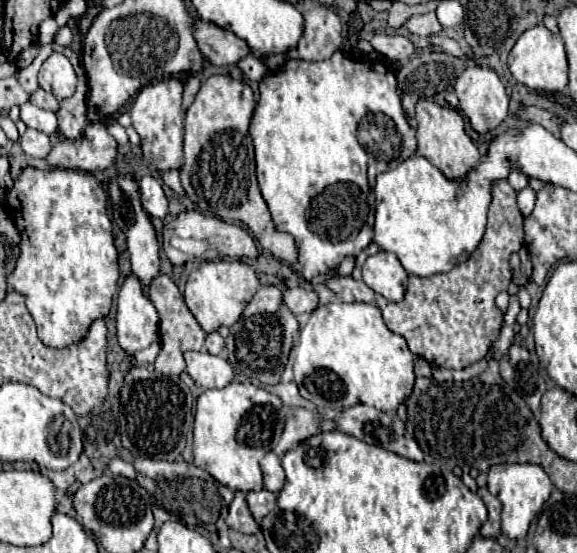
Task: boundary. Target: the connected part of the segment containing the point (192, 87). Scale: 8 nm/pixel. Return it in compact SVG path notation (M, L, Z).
M192 75L192 77L186 81L186 85L184 85L184 103L182 103L182 109L184 109L184 111L192 105L198 89L200 89L200 79L198 79L196 75Z

